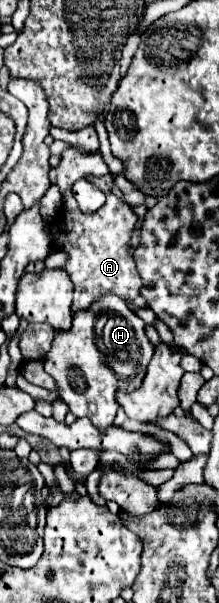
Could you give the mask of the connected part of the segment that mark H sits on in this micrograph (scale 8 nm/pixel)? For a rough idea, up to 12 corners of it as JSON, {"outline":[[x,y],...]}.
{"outline":[[115,294],[45,356],[75,418],[105,430],[155,346]]}

